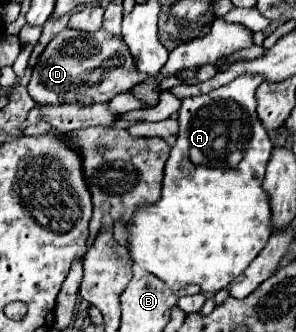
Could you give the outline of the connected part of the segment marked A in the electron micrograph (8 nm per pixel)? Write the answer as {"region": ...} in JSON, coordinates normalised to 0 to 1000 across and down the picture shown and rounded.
{"region":[[[828,220],[699,286],[611,298],[598,358],[605,407],[557,497],[544,599],[517,617],[470,617],[443,678],[429,678],[449,792],[476,798],[591,877],[659,852],[686,883],[733,883],[834,810],[916,714],[916,599],[885,548],[922,431],[889,370],[868,358],[861,274],[882,250],[889,238],[875,220]]]}

